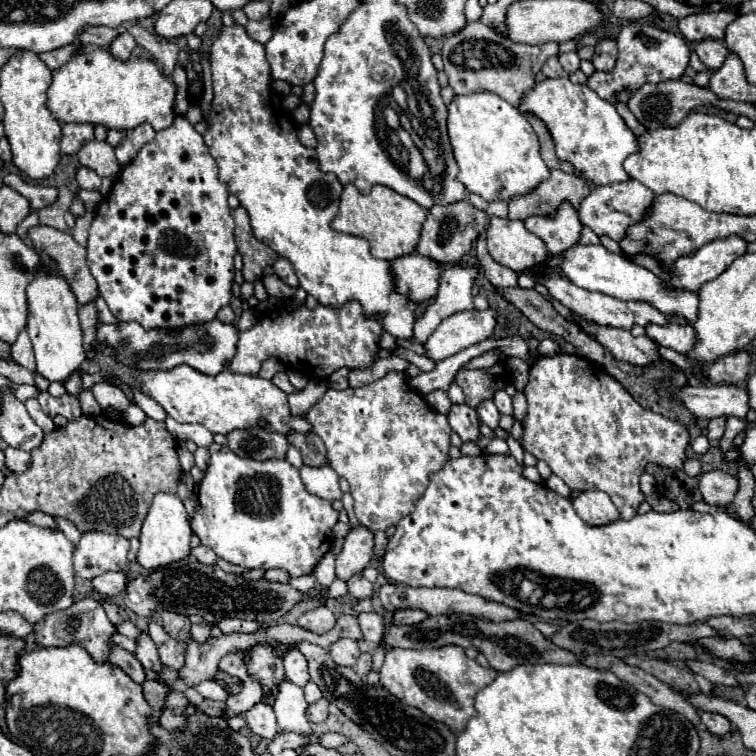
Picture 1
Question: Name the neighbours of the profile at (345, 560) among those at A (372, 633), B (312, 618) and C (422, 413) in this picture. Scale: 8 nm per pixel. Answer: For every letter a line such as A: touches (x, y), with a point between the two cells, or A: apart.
A: apart
B: apart
C: touches (366, 527)

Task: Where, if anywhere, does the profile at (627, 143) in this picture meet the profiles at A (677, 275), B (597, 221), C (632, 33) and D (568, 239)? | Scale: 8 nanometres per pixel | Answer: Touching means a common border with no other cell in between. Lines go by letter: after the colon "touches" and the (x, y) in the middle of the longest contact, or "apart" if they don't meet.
A: apart
B: touches (610, 183)
C: touches (598, 95)
D: apart

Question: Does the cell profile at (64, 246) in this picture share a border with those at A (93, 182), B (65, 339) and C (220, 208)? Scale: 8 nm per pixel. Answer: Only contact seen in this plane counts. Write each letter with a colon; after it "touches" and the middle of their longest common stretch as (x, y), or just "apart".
A: apart
B: touches (65, 279)
C: touches (90, 271)

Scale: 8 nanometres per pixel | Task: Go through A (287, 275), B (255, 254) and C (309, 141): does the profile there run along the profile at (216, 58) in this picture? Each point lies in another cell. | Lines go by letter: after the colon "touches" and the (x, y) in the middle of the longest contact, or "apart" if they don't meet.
A: touches (293, 268)
B: touches (253, 232)
C: touches (300, 141)

